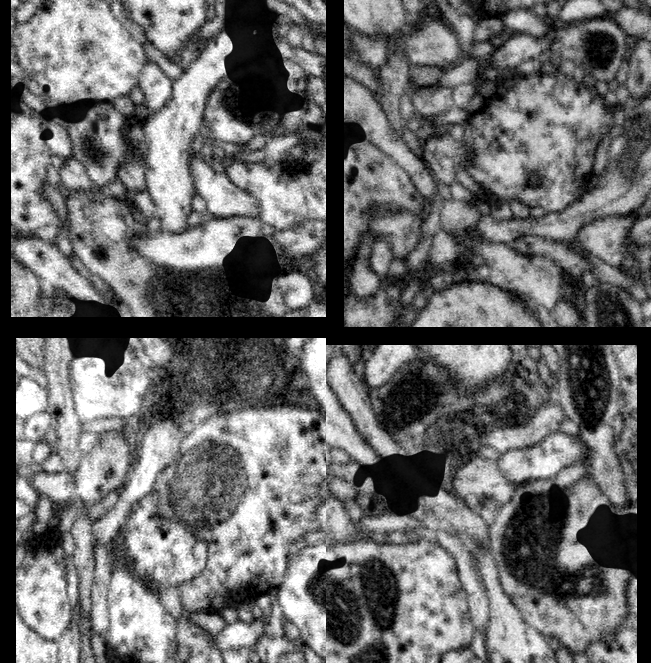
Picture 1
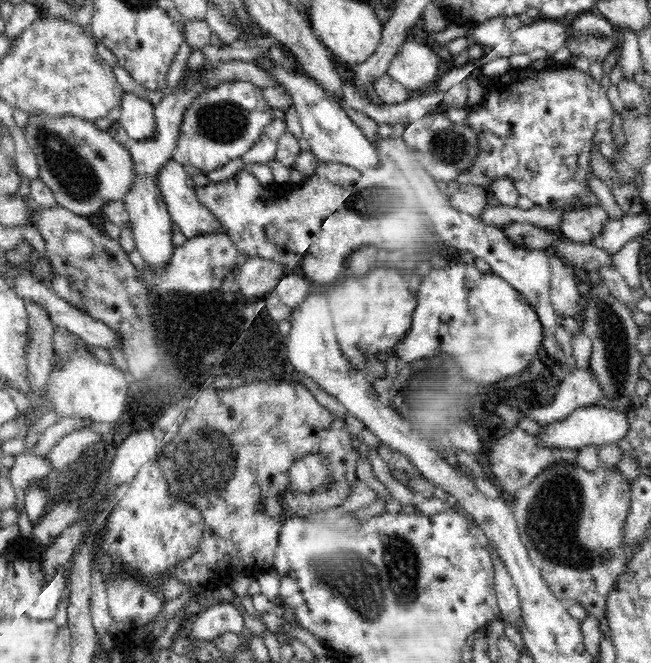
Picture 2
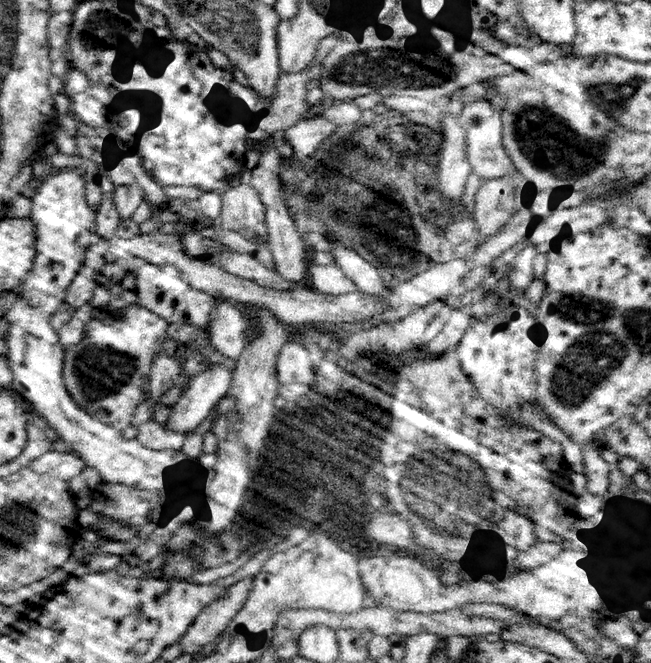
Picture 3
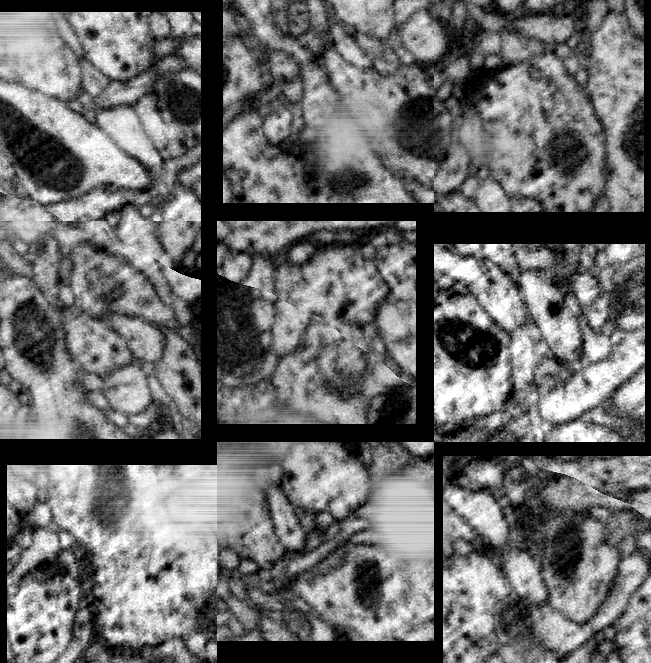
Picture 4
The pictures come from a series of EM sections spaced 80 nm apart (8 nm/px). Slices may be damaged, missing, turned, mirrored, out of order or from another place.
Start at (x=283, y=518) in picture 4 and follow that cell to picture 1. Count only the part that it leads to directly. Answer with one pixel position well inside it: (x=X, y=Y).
(x=369, y=621)

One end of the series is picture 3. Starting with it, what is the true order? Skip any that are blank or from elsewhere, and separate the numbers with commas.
3, 1, 2, 4

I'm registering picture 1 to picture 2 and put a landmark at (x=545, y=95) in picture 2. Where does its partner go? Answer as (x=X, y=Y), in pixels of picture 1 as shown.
(x=552, y=102)

